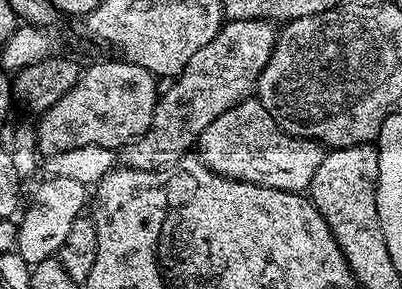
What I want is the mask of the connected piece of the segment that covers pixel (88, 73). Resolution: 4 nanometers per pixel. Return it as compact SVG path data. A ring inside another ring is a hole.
M114 59L115 61L99 61L82 70L77 83L53 107L49 107L41 114L37 121L37 149L40 154L54 155L73 151L77 147L89 147L100 145L118 150L127 144L133 137L140 137L149 127L149 123L155 114L155 102L157 100L157 89L155 84L157 78L154 73L145 67L137 67L132 61Z

